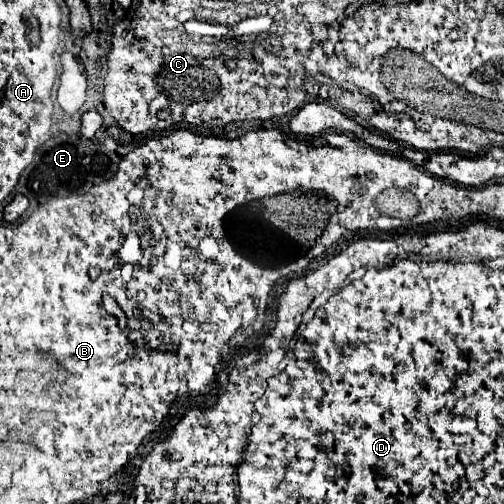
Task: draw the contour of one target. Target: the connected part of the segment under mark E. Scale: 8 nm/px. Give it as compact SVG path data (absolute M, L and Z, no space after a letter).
M102 110L102 118L104 118L102 126L104 128L100 128L92 140L82 138L78 118L80 118L80 114L68 116L68 114L58 112L52 122L52 138L36 150L34 160L22 172L14 192L24 194L32 206L36 206L36 204L40 204L40 200L46 200L52 196L86 194L92 186L112 178L118 170L120 158L124 158L138 144L138 138L134 138L132 134L118 128L118 124L108 114L108 110Z

